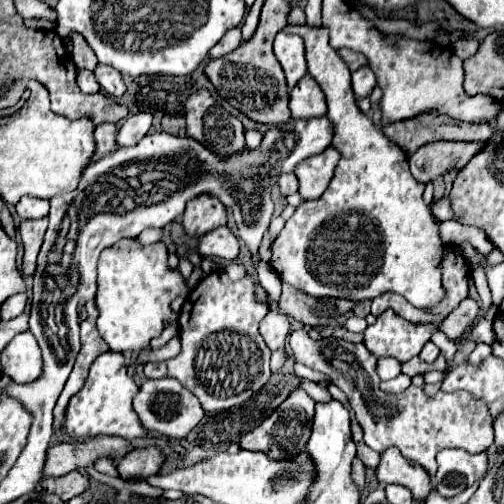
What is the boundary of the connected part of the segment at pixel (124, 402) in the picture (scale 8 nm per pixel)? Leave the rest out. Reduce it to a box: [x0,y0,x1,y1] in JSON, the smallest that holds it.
[66,351,144,439]

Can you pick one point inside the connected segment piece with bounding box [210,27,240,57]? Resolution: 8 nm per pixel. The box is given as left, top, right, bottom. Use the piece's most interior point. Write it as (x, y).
(230, 41)

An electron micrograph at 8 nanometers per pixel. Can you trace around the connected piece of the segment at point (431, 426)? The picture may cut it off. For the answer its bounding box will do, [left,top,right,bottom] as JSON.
[288,329,494,475]

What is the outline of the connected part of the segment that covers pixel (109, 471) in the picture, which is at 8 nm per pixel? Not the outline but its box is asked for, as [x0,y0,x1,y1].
[94,457,118,477]

